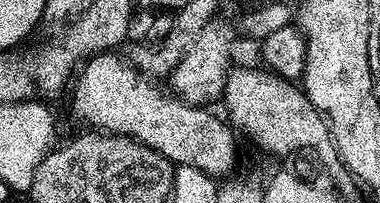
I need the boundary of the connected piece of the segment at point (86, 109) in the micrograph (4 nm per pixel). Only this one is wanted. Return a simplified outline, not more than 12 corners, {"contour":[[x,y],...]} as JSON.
{"contour":[[114,52],[85,59],[70,106],[222,180],[235,131]]}

